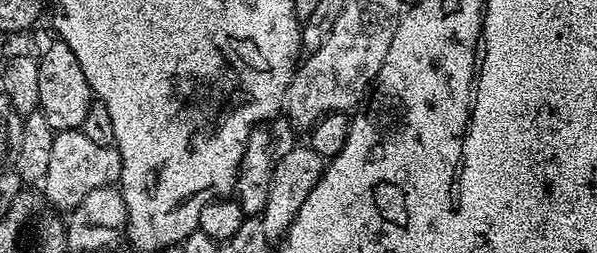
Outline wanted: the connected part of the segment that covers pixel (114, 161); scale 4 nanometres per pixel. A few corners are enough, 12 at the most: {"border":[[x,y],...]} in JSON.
{"border":[[58,130],[43,197],[68,212],[121,177],[116,145]]}

